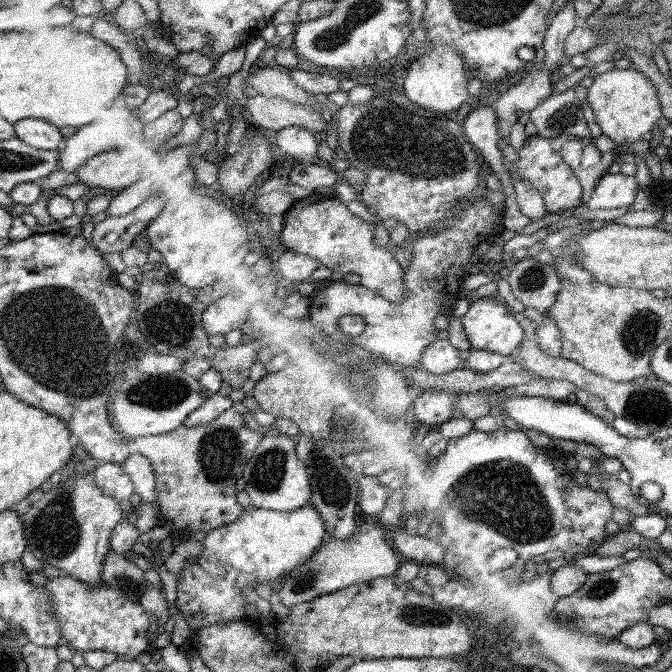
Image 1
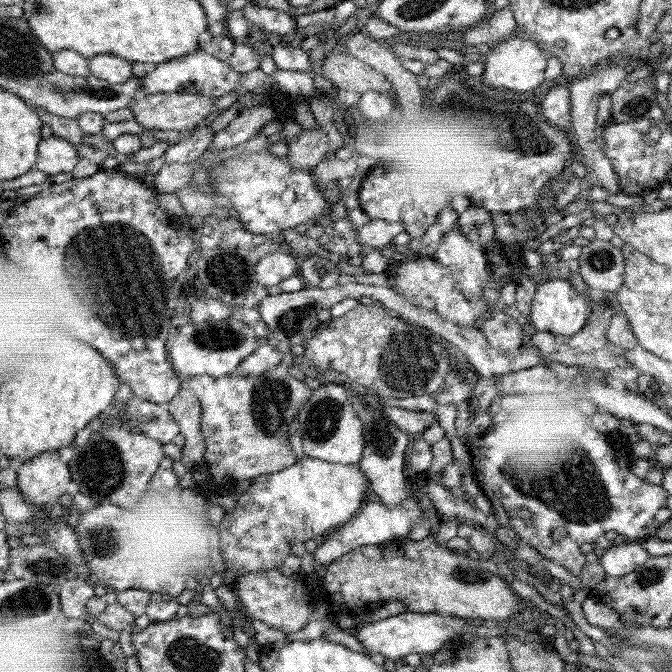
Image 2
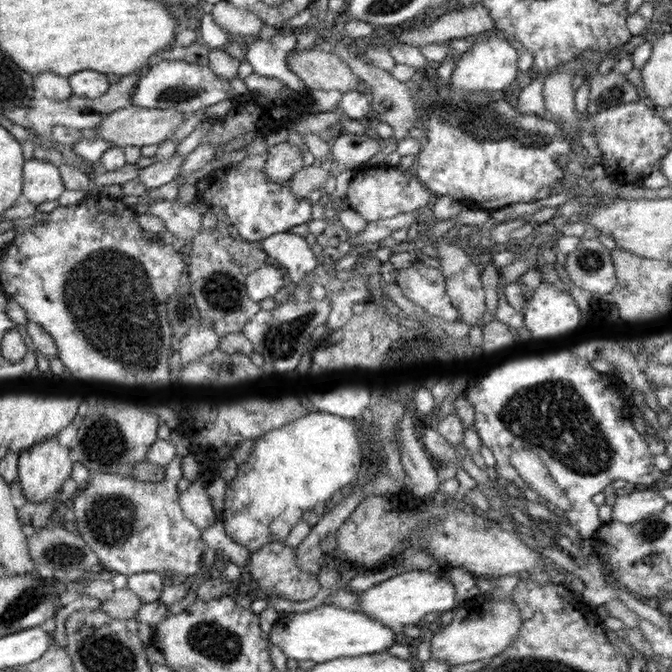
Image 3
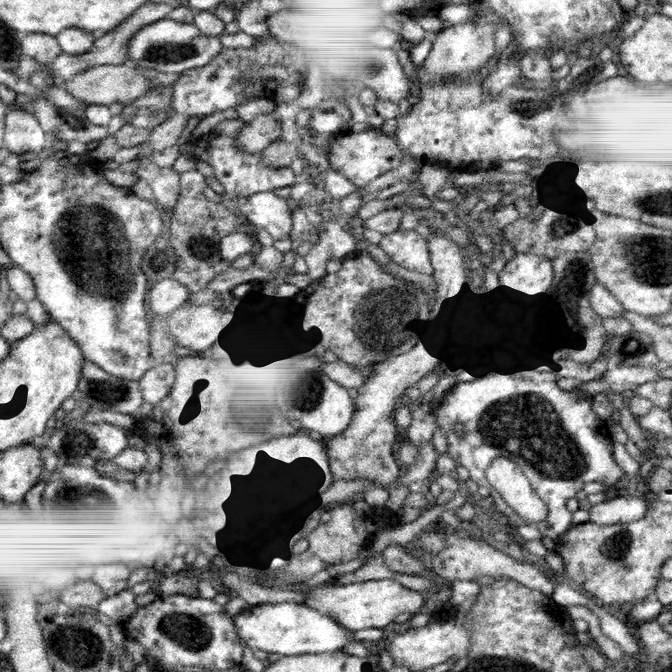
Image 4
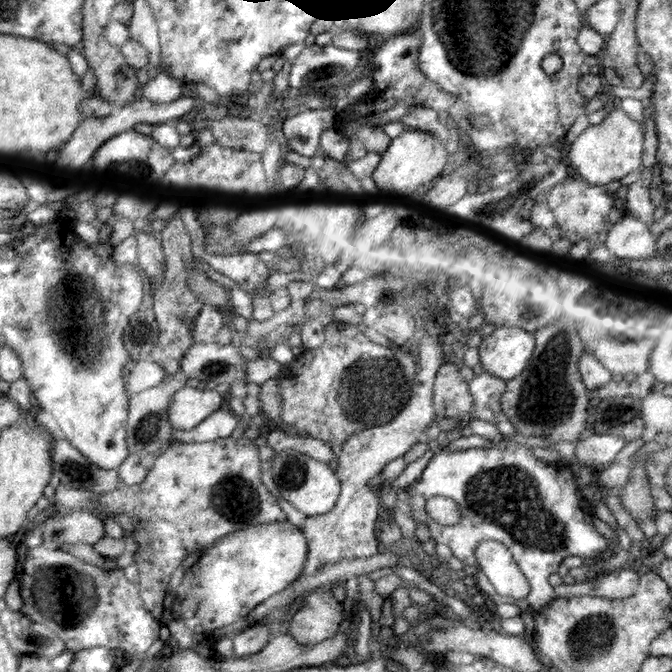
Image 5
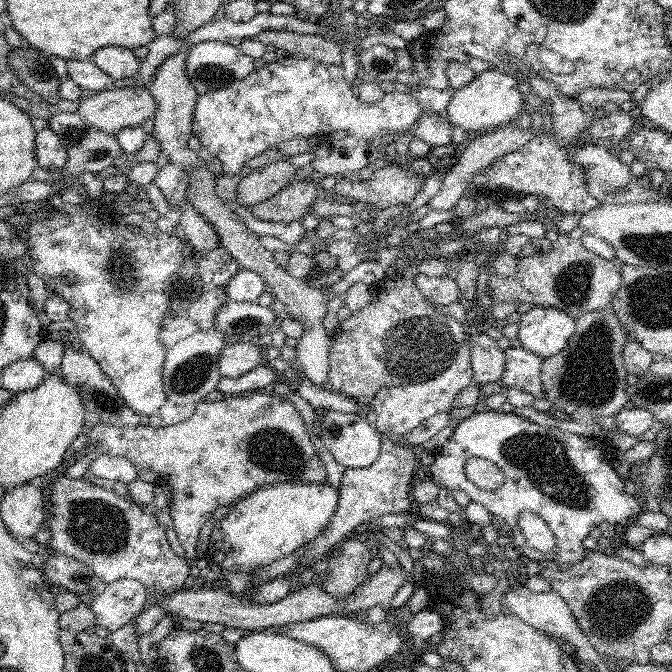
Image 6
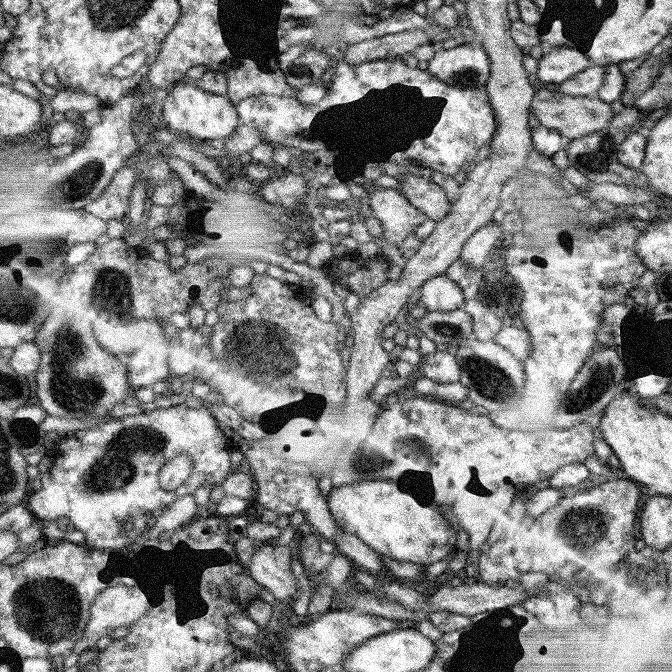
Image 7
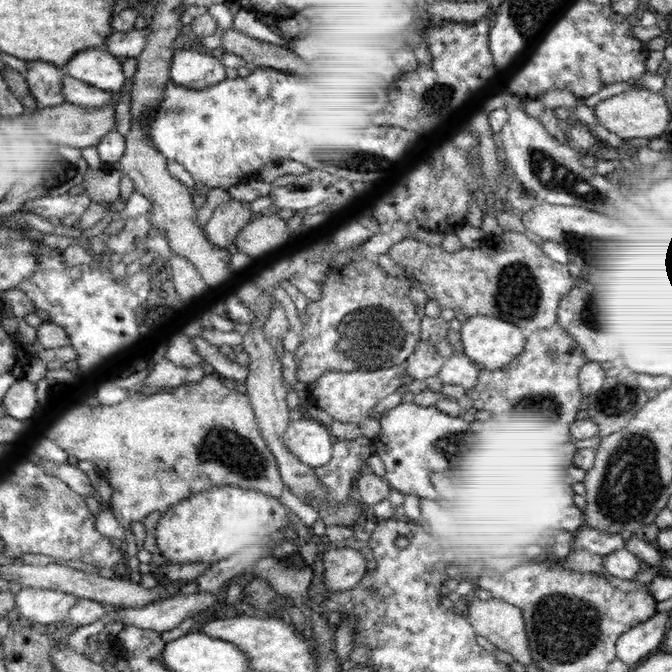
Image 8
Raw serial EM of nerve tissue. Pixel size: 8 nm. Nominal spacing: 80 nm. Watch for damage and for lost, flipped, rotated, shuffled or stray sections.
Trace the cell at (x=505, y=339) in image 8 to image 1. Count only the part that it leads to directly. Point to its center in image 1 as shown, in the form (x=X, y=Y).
(x=490, y=327)

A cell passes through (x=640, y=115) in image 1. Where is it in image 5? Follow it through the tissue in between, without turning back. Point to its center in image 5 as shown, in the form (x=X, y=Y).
(x=612, y=151)

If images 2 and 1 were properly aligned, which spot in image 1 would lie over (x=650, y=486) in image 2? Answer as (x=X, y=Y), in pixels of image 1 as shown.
(x=592, y=502)

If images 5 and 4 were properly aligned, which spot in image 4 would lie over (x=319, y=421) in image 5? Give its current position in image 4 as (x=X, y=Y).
(x=336, y=345)

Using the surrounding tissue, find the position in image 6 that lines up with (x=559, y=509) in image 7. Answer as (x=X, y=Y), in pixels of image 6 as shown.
(x=121, y=504)

